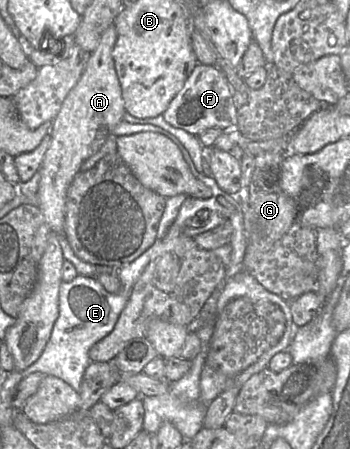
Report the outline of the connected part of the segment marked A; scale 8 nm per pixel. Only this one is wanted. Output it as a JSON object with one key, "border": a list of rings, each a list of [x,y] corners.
{"border":[[[112,24],[104,31],[98,46],[90,54],[80,79],[63,101],[50,129],[51,142],[39,168],[40,181],[36,195],[38,197],[38,208],[42,212],[51,231],[56,234],[64,234],[66,195],[73,178],[80,171],[82,163],[100,149],[113,128],[123,119],[125,112],[124,101],[112,57],[112,50],[116,39],[116,28]]]}

